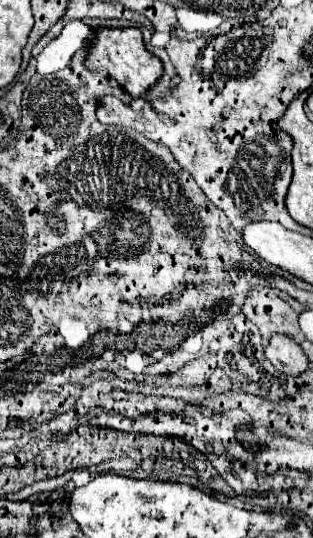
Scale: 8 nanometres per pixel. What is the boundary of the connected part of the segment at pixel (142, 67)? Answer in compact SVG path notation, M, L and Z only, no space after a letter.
M99 27L99 29L95 29L95 35L87 49L85 67L103 69L109 77L117 79L119 85L131 97L141 97L149 89L149 85L155 83L163 73L161 61L145 49L143 35L137 27L127 27L127 29L101 29Z

